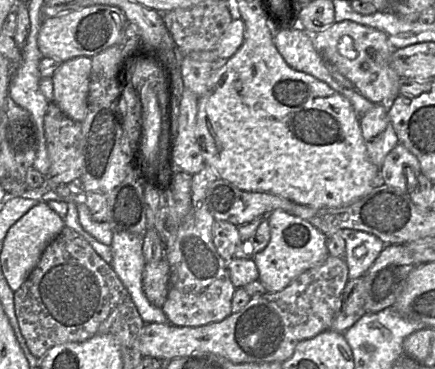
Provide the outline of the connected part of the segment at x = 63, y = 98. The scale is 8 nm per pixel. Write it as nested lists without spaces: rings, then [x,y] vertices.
[[[79,56],[63,62],[52,77],[53,102],[77,122],[82,122],[87,115],[90,73],[91,58]]]

